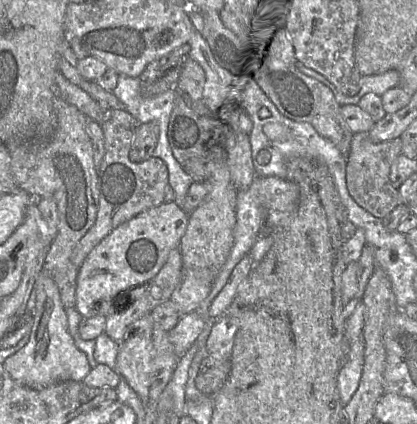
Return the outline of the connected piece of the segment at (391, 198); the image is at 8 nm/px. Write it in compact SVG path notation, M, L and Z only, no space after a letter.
M359 132L353 134L351 149L346 157L346 185L350 196L360 207L381 220L400 203L399 192L389 179L391 165L399 154L401 147L397 141L376 142L369 132Z

